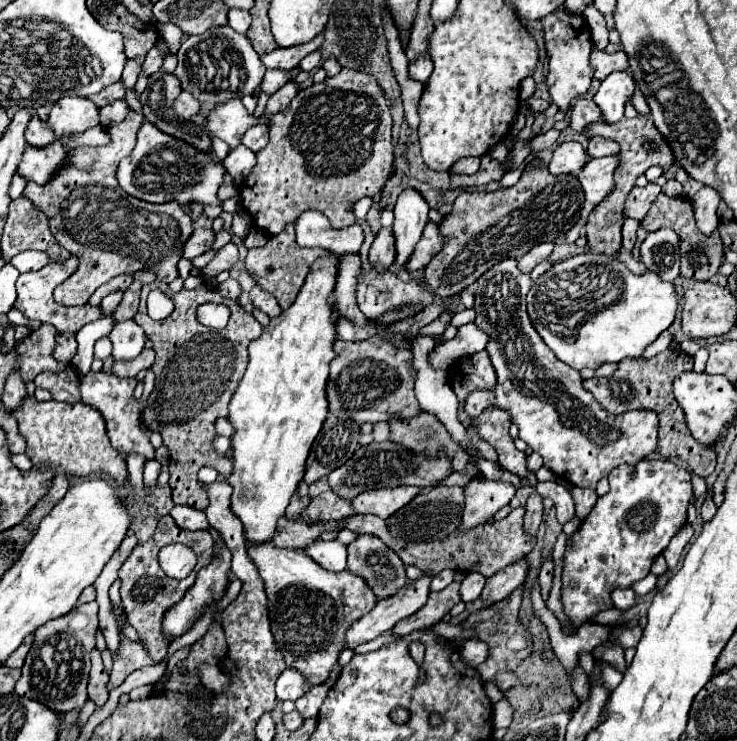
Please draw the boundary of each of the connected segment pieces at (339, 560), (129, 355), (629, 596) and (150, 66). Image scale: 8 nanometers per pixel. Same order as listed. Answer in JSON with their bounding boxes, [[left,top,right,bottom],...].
[[306,542,346,572],[108,320,146,362],[612,588,636,610],[140,44,168,74]]

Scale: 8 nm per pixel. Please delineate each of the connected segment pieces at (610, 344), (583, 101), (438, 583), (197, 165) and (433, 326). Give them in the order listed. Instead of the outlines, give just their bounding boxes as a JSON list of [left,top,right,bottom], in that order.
[[528,252,678,370],[570,98,602,132],[430,569,454,591],[118,122,226,218],[418,312,452,336]]

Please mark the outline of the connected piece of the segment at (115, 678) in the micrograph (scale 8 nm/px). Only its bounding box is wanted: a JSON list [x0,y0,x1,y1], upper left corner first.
[108,636,152,690]

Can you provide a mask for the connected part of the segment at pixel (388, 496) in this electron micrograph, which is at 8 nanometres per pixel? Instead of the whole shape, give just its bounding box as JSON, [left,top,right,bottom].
[352,486,420,518]

